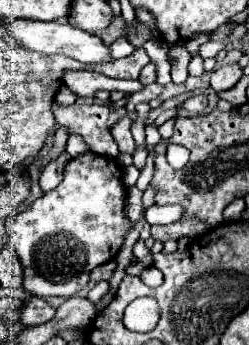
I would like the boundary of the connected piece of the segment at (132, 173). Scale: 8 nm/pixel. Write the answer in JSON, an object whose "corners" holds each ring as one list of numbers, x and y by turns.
{"corners":[[135,166,123,168,123,186,125,186,125,190,131,190,135,186,137,178,139,178,139,170]]}

